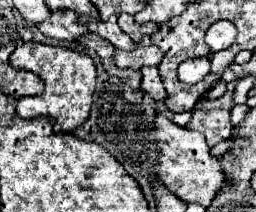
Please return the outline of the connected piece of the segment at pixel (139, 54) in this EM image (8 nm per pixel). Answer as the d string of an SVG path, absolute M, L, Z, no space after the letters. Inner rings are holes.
M144 36L142 42L138 44L138 48L134 52L122 52L118 50L114 56L114 62L118 68L132 68L132 70L140 70L144 66L158 66L164 58L164 52L158 50L150 36Z

